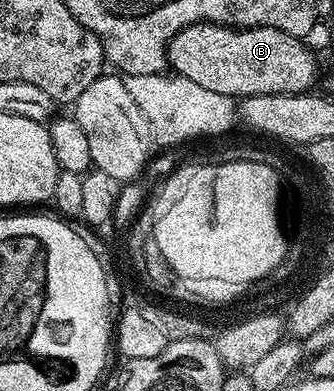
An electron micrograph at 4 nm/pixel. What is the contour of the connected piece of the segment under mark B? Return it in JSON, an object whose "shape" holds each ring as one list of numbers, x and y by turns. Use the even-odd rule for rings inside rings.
{"shape":[[196,22,187,28,179,31,174,38,169,42,169,52,167,55,168,65,173,66,172,73,174,75,181,75,192,83,200,84,207,88,208,91,222,93,223,96,231,97,236,100,244,100,250,98,253,94,303,94,314,89,313,81,317,78,317,58,318,55,310,50,305,45,302,39,291,36,287,32,279,32,279,28,263,28,262,26,242,26,240,28,235,26,220,26,217,22]]}

